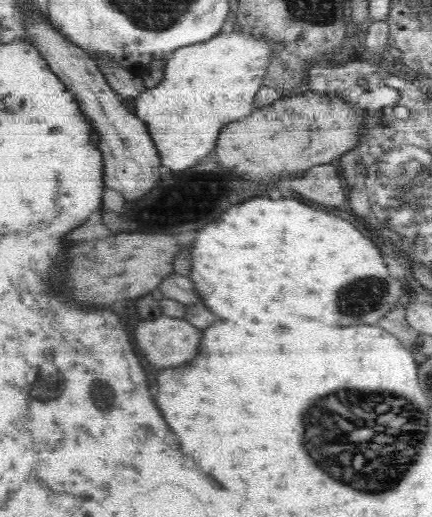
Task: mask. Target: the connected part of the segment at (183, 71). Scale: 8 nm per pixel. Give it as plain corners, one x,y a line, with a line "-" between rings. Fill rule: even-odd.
232,31
220,32
205,42
172,51
168,63
162,68
163,80
153,88
146,88
134,101
136,115
146,124
163,167
185,170
197,164
216,146
220,130
226,124
243,119
257,109
254,106
255,94
261,88
261,80
271,62
271,50
273,43
269,43
267,39
249,35
245,31

